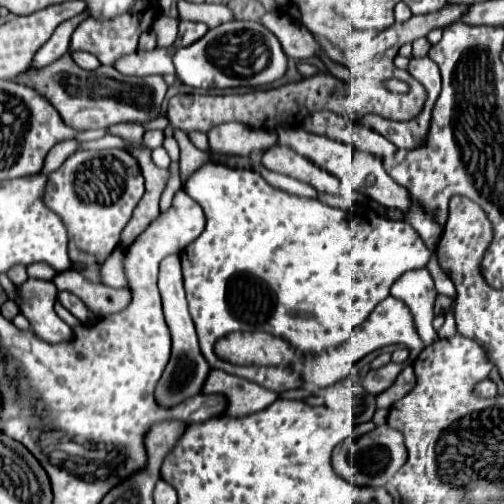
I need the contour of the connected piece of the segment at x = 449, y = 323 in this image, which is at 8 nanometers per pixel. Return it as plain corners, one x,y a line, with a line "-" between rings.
452,310
445,315
445,322
442,325
442,327
438,330
438,336
439,338
448,338
457,333
456,329
456,324
455,324
455,319
453,317
453,312

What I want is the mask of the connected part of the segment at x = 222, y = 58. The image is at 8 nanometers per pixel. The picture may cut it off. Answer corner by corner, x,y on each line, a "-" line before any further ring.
229,21
215,29
209,29
199,41
189,47
177,49
173,57
177,77
197,89
231,89
231,87
255,87
281,79
287,71
287,55
281,49
279,39
263,27
259,21

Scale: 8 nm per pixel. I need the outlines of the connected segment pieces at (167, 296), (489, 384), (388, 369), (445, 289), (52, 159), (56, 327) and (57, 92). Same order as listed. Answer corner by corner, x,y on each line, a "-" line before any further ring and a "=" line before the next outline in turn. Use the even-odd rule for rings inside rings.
167,255
159,265
158,288
161,299
163,299
163,309
165,309
165,319
171,331
173,339
173,355
171,361
159,381
159,403
163,407
173,407
193,395
201,393
201,387
209,375
209,365
205,357
199,351
197,343
197,333
195,325
191,321
189,309
187,309
187,299
185,299
185,289
183,289
183,277
179,255
=
485,379
475,387
475,393
481,395
481,397
495,397
497,395
497,385
491,379
=
407,359
405,363
389,363
389,365
385,365
385,367
379,367
379,369
375,369
375,371
369,371
369,373
361,379
361,385
363,385
369,393
379,395
379,393
383,393
385,389
389,389
389,387
395,383
397,375
399,375
407,365
411,365
411,363
413,363
413,361
=
433,251
431,259
429,259
429,263
427,263
427,269
429,269
429,273
431,273
431,277
433,277
435,287
437,287
439,293
445,293
445,295
449,295
449,297
456,295
455,287
453,287
451,279
441,271
441,267
439,267
439,263
437,263
437,253
435,253
435,251
=
75,139
57,143
57,147
53,147
53,151
45,157
45,165
43,165
41,173
43,173
43,175
49,175
49,173
53,173
55,169
59,169
61,163
63,163
69,155
75,153
75,149
77,149
77,141
75,141
=
27,279
17,287
15,293
15,303
21,315
29,319
33,333
47,343
61,343
63,339
71,339
71,327
53,311
55,297
55,283
43,279
=
65,53
47,67
27,69
25,73
13,77
13,81
33,87
39,95
45,95
45,99
49,99
53,107
59,111
61,119
77,131
107,129
123,121
143,123
155,119
159,117
161,103
167,91
167,83
163,81
161,75
149,75
145,79
125,77
115,67
105,67
105,65
101,65
97,71
85,71
75,65
69,53
-
143,85
145,85
145,93
143,93

